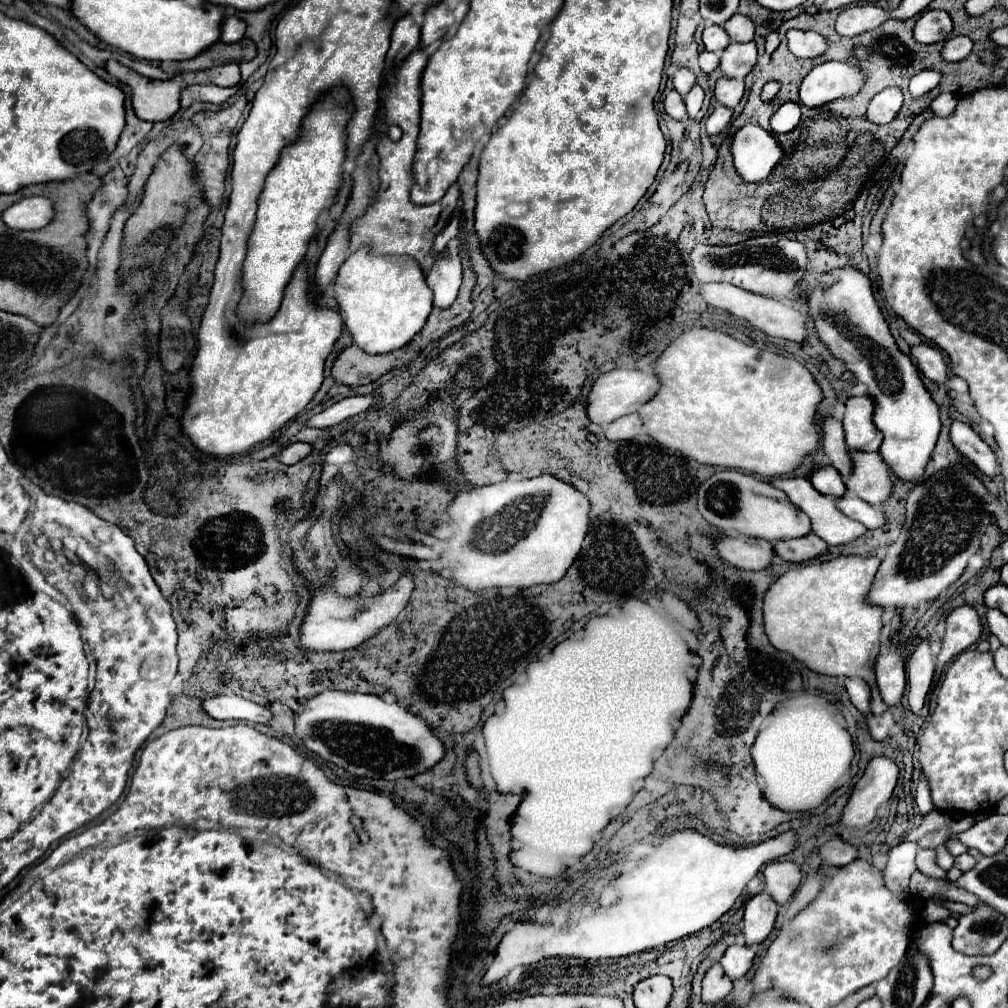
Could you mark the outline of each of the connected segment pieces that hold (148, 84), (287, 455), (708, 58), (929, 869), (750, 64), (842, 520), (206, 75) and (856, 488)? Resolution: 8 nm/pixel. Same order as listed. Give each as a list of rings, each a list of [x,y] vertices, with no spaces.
[[[115,59],[107,61],[107,71],[133,89],[133,109],[137,117],[151,123],[171,119],[179,111],[181,91],[193,81],[187,73],[181,73],[167,81],[149,79]]]
[[[291,443],[289,447],[285,447],[277,459],[285,465],[293,465],[293,463],[299,463],[303,457],[307,457],[307,453],[311,453],[311,445],[307,443]]]
[[[703,51],[703,53],[699,55],[699,65],[701,65],[701,71],[711,73],[713,69],[719,67],[719,55],[713,53],[713,51]]]
[[[921,849],[916,856],[917,869],[927,876],[945,879],[947,872],[943,871],[943,869],[936,864],[935,857],[935,850]]]
[[[729,43],[721,53],[721,71],[725,77],[745,79],[757,63],[757,45],[751,43]]]
[[[789,477],[789,479],[775,479],[773,485],[781,491],[787,493],[787,497],[791,497],[791,501],[801,507],[809,517],[811,517],[811,523],[813,523],[813,533],[819,535],[823,541],[827,541],[829,545],[847,545],[847,543],[853,543],[855,539],[863,537],[867,533],[865,525],[861,525],[859,521],[853,521],[849,519],[847,515],[843,515],[839,509],[837,509],[837,503],[833,497],[827,497],[827,495],[821,495],[819,491],[815,491],[813,483],[809,479],[803,479],[803,477]]]
[[[229,63],[221,67],[213,67],[207,71],[197,73],[197,83],[199,85],[221,85],[221,87],[235,87],[241,81],[239,65]]]
[[[851,451],[851,459],[853,473],[849,479],[845,479],[847,491],[855,493],[859,499],[875,507],[883,505],[891,497],[889,487],[895,487],[891,479],[891,467],[883,461],[879,453]]]

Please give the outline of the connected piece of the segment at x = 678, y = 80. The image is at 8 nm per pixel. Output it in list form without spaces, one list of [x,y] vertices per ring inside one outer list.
[[[677,69],[675,77],[673,77],[675,91],[681,93],[681,97],[687,97],[687,93],[691,91],[693,85],[695,85],[695,75],[689,69]]]

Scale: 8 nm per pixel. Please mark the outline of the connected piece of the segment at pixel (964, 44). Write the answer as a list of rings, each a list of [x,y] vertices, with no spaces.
[[[957,36],[945,42],[941,56],[948,62],[963,60],[973,49],[973,41],[967,36]]]

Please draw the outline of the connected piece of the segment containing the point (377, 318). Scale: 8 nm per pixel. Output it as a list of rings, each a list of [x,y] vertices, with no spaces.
[[[359,249],[341,265],[333,289],[353,343],[371,355],[391,353],[409,345],[423,329],[433,309],[433,293],[427,287],[419,265],[409,257],[375,257],[369,255],[367,249]]]

